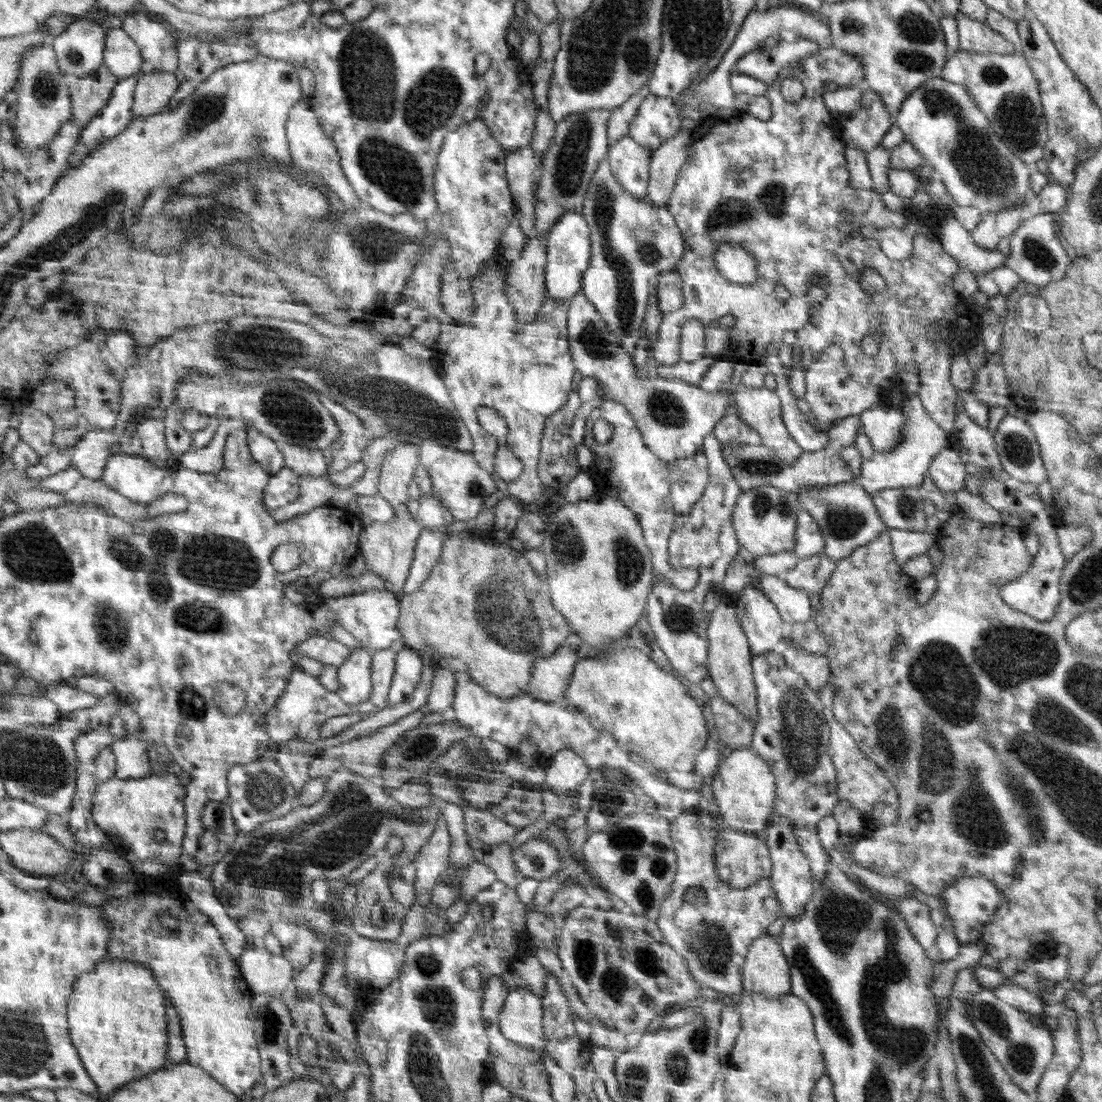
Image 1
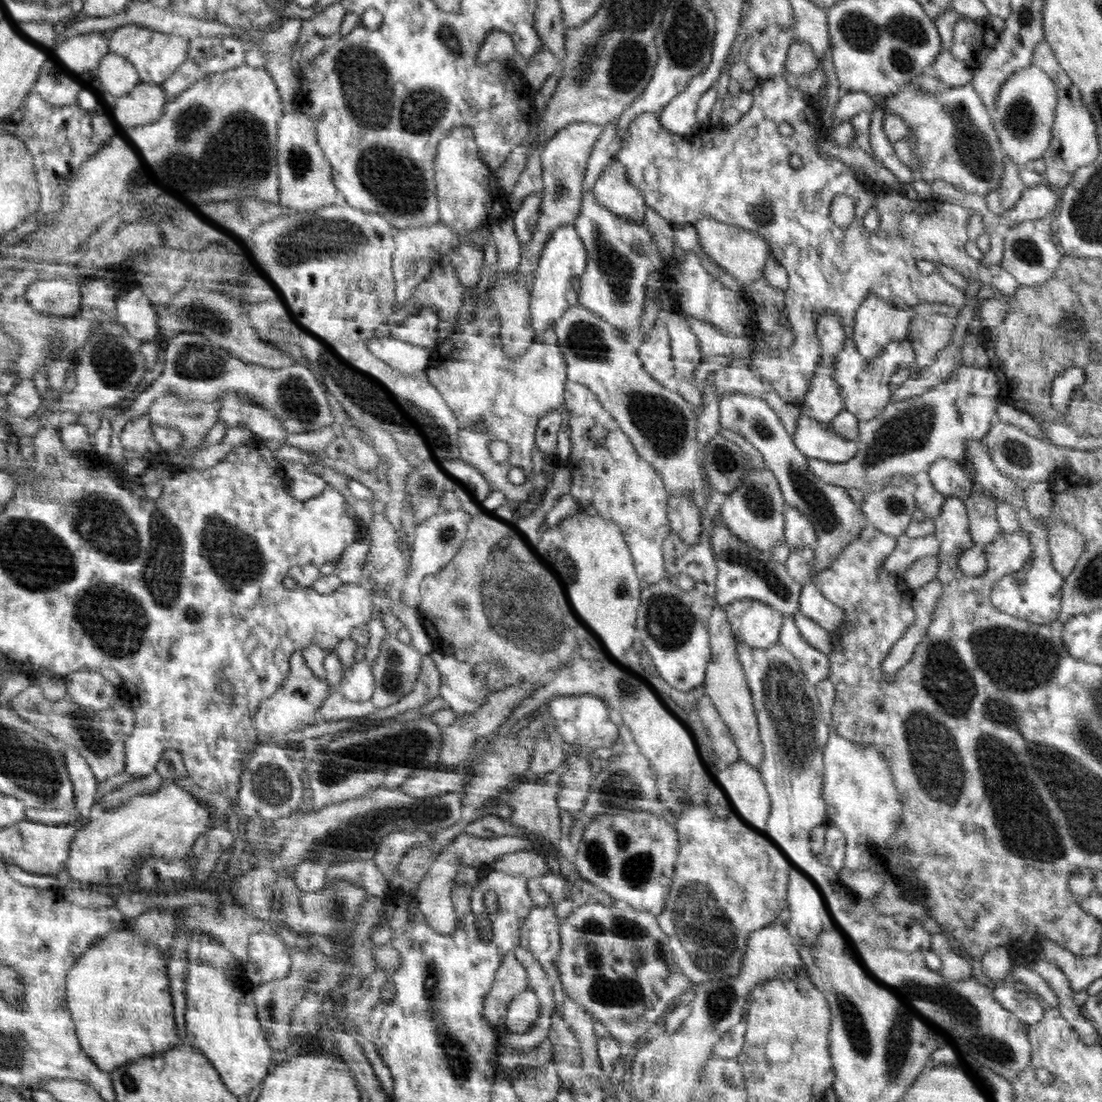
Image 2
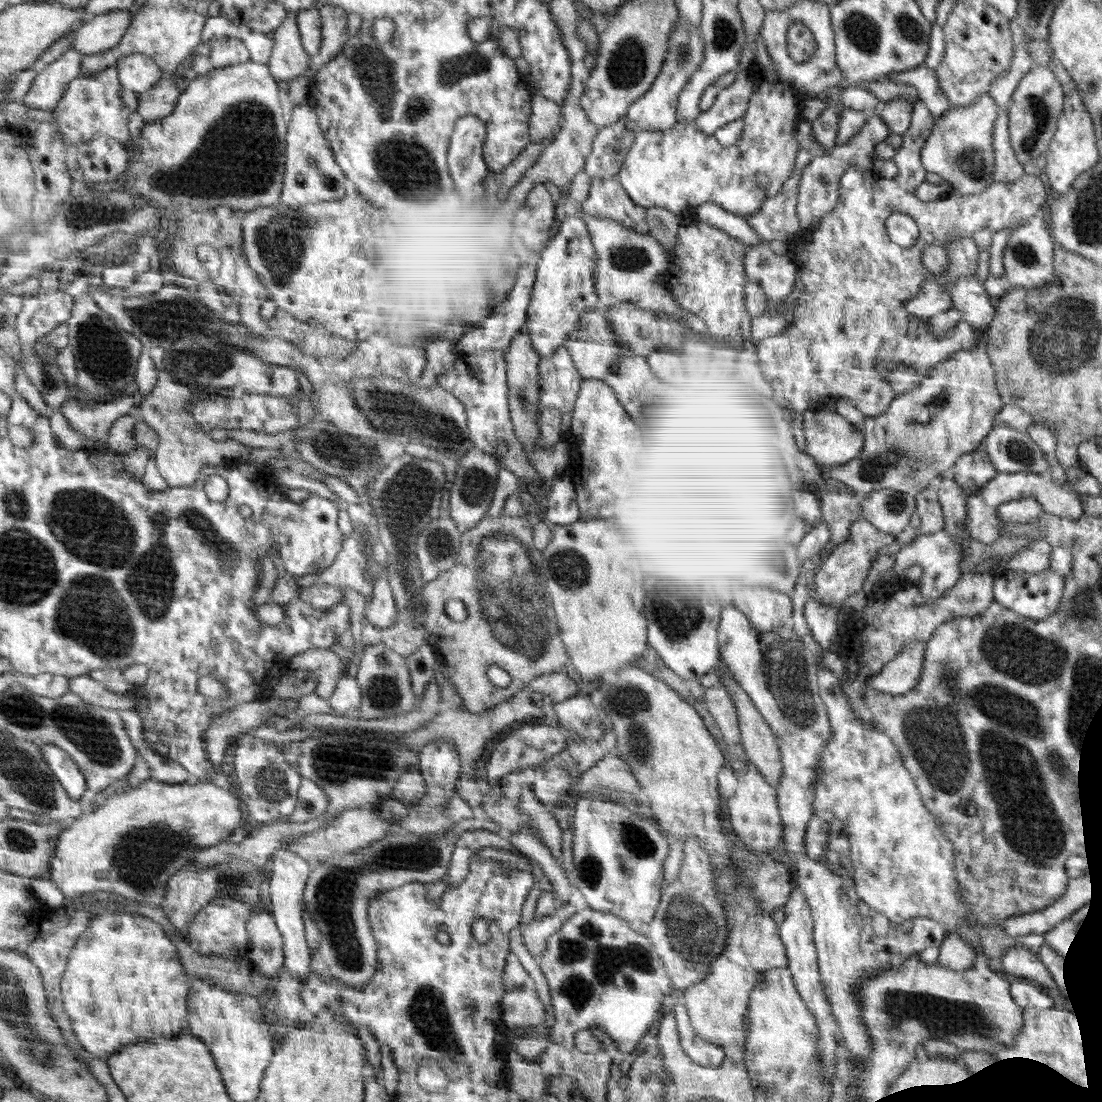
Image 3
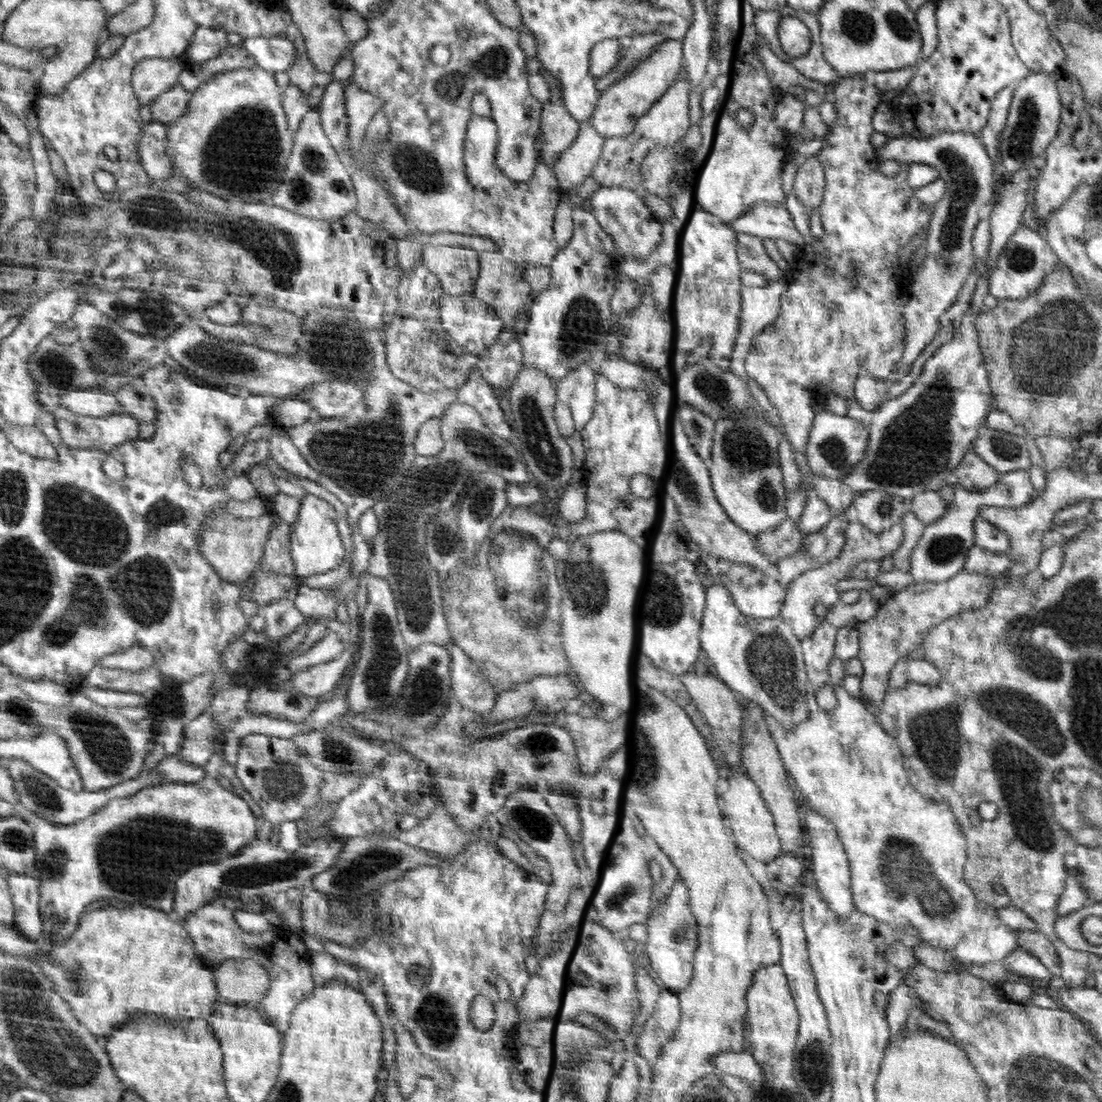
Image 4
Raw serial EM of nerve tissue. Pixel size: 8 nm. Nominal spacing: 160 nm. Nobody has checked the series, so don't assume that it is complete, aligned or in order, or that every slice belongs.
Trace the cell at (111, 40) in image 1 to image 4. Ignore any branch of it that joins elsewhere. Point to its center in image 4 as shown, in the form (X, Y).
(154, 77)

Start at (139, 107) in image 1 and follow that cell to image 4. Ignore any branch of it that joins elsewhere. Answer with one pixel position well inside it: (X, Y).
(171, 106)

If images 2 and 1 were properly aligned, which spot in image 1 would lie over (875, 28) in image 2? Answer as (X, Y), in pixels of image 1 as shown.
(876, 27)

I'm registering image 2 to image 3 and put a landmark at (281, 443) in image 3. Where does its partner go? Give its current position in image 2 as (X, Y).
(288, 437)

